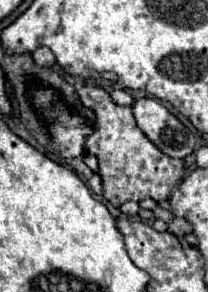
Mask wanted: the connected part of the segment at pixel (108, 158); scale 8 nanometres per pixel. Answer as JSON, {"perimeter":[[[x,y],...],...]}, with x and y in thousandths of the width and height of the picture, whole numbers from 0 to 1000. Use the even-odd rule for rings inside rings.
{"perimeter":[[[385,295],[375,336],[394,363],[452,377],[462,445],[413,479],[413,521],[471,541],[471,596],[490,610],[490,671],[558,712],[615,685],[731,678],[750,692],[808,685],[837,637],[885,603],[885,548],[817,541],[769,521],[702,459],[654,432],[625,363],[567,363],[529,342],[529,322],[481,295]]]}

